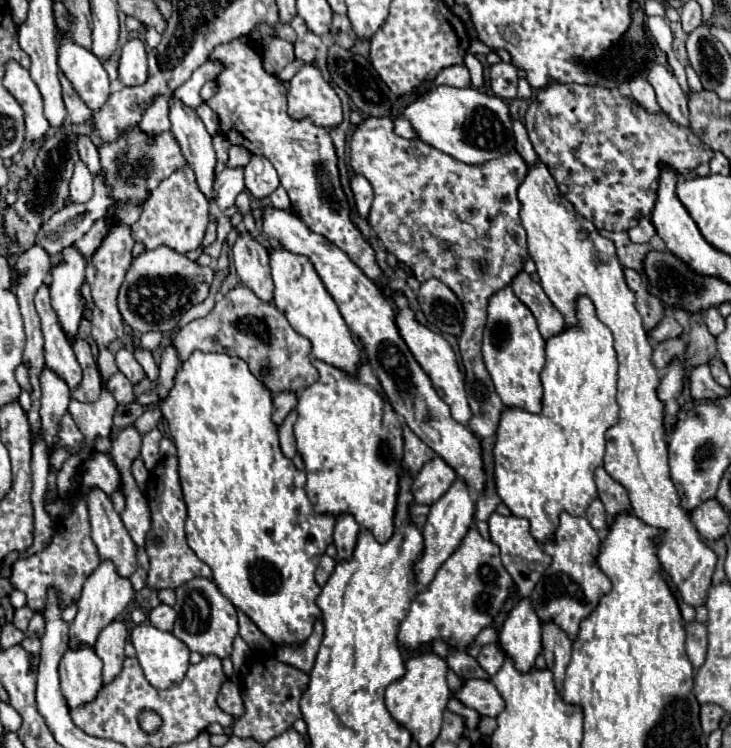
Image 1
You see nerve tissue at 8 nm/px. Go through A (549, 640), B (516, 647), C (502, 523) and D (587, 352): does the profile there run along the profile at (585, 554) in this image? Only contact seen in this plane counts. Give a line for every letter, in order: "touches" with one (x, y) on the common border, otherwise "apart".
A: touches (559, 629)
B: touches (534, 611)
C: touches (544, 571)
D: touches (558, 525)

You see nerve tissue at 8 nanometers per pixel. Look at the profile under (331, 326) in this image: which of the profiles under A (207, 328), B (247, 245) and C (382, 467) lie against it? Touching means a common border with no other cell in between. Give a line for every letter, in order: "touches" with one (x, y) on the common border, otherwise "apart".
A: touches (295, 330)
B: touches (271, 278)
C: touches (339, 368)

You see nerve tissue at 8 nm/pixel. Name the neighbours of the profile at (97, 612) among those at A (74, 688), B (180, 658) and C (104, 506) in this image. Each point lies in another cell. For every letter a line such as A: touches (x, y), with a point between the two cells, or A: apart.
A: touches (80, 647)
B: apart
C: touches (115, 568)

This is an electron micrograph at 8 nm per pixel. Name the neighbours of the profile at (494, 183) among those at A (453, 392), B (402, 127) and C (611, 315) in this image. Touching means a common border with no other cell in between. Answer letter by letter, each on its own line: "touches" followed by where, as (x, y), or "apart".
A: touches (467, 398)
B: touches (400, 135)
C: touches (519, 212)

